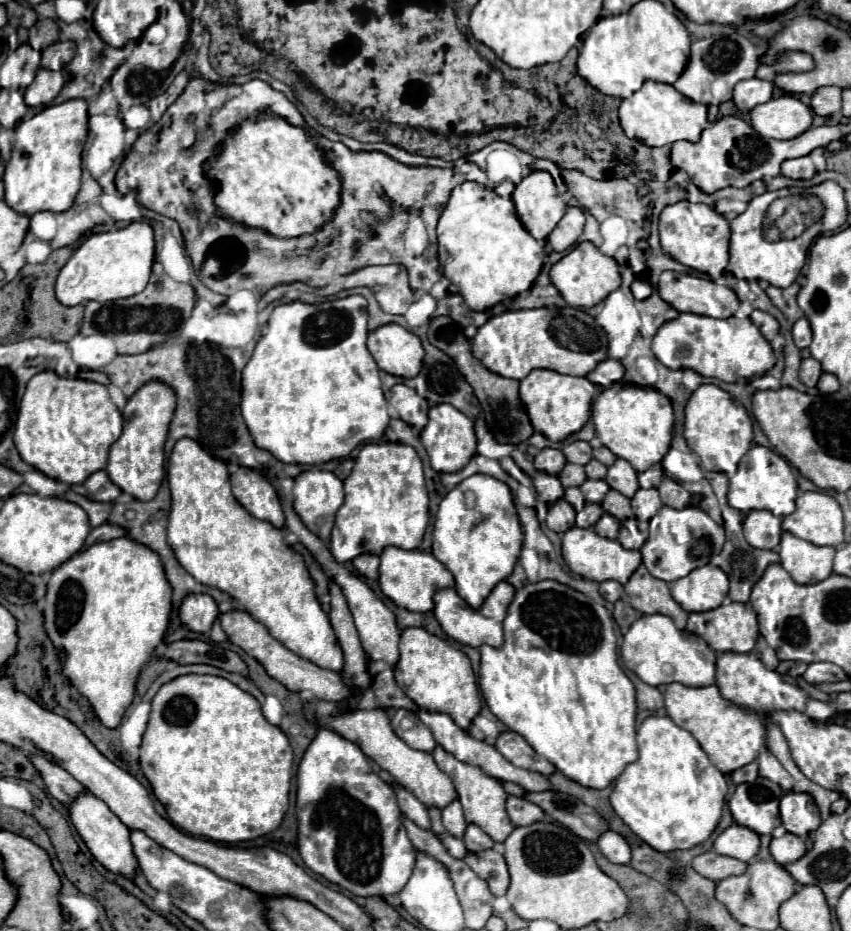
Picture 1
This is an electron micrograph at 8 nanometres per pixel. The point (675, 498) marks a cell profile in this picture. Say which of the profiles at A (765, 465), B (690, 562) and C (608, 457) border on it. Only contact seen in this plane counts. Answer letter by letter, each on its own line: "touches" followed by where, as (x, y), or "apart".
A: apart
B: touches (675, 507)
C: apart

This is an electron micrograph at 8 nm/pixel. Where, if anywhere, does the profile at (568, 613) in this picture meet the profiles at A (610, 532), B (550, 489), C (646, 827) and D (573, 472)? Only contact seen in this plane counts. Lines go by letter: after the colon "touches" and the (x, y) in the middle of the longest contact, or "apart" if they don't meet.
A: apart
B: apart
C: touches (637, 754)
D: apart

